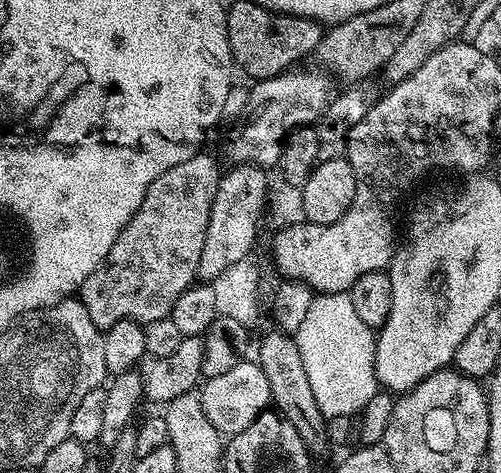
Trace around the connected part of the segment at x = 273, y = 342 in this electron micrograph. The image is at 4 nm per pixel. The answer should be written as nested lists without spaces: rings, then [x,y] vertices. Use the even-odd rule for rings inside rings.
[[[270,327],[258,345],[256,360],[264,375],[268,375],[268,387],[273,404],[282,416],[292,423],[292,427],[296,427],[306,446],[317,451],[322,445],[322,440],[327,440],[328,421],[316,403],[316,395],[312,395],[312,383],[308,383],[308,371],[304,371],[304,359],[300,355],[297,340],[277,327]]]

